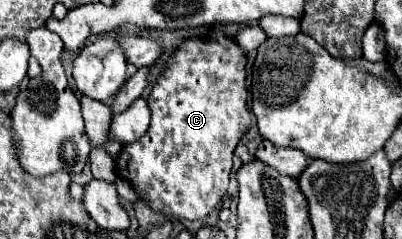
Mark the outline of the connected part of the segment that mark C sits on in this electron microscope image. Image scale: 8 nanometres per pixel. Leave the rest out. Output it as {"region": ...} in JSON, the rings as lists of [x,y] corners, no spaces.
{"region":[[[213,33],[207,39],[187,39],[169,59],[163,75],[153,85],[147,99],[151,109],[149,131],[141,139],[121,149],[115,159],[115,171],[117,177],[127,181],[139,193],[139,199],[155,213],[181,221],[201,221],[223,201],[233,167],[231,159],[235,145],[249,129],[253,119],[251,111],[247,109],[245,63],[247,53],[223,33]]]}

